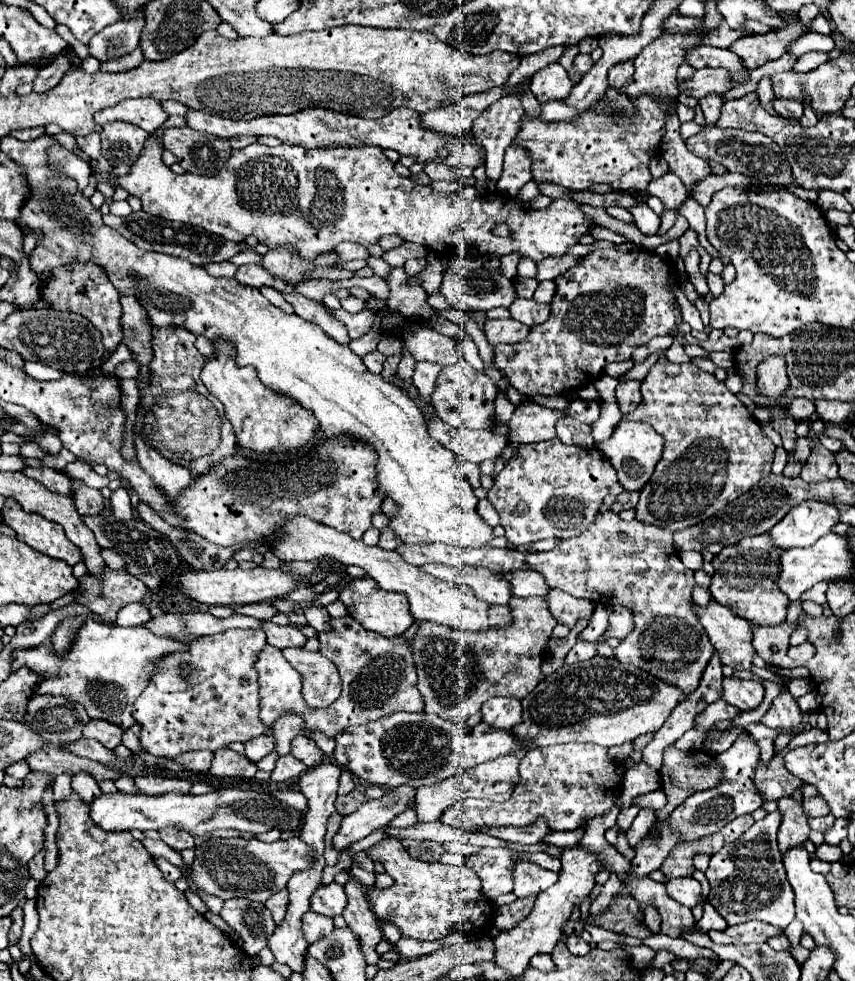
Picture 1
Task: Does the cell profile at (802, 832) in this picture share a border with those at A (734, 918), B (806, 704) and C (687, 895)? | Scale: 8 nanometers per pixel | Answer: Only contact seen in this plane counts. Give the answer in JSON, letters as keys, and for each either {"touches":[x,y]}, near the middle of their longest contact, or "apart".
{"A":{"touches":[777,832]},"B":"apart","C":"apart"}

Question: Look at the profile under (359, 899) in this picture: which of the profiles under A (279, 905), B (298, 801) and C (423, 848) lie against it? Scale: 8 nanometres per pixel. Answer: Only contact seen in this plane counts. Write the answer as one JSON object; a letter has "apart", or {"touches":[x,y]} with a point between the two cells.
{"A":"apart","B":"apart","C":"apart"}

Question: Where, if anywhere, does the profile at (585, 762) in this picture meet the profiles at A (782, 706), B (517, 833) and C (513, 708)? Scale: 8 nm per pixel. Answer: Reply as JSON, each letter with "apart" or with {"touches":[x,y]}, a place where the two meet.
{"A":"apart","B":{"touches":[521,826]},"C":"apart"}

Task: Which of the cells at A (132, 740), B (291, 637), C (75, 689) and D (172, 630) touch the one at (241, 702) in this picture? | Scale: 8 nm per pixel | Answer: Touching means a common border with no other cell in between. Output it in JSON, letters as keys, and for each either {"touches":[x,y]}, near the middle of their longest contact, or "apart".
{"A":{"touches":[139,736]},"B":{"touches":[264,635]},"C":{"touches":[151,677]},"D":{"touches":[229,629]}}

